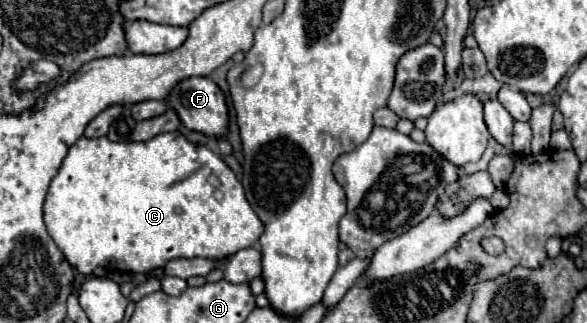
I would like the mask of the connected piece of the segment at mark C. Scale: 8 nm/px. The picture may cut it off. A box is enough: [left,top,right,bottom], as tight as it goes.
[44,131,264,275]

